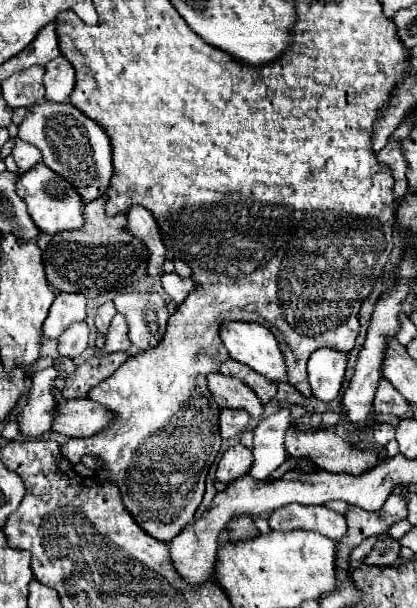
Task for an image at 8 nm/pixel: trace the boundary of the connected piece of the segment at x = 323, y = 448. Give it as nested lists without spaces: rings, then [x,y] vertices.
[[[290,425],[290,429],[286,431],[286,451],[290,457],[302,457],[312,461],[314,465],[318,465],[324,471],[332,471],[332,473],[350,473],[350,475],[360,475],[366,469],[372,469],[378,463],[378,455],[372,451],[360,451],[356,447],[352,447],[348,441],[344,441],[342,437],[338,437],[332,429],[322,429],[316,433],[298,433],[298,429],[294,429],[294,425]]]

